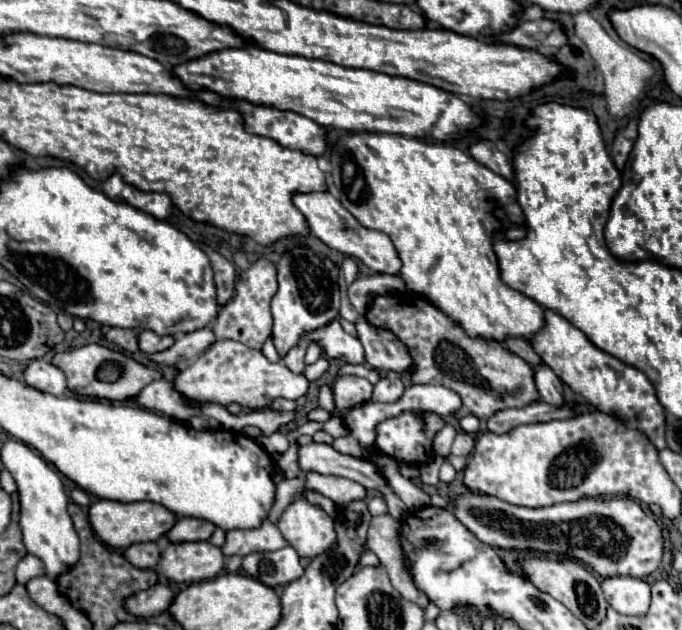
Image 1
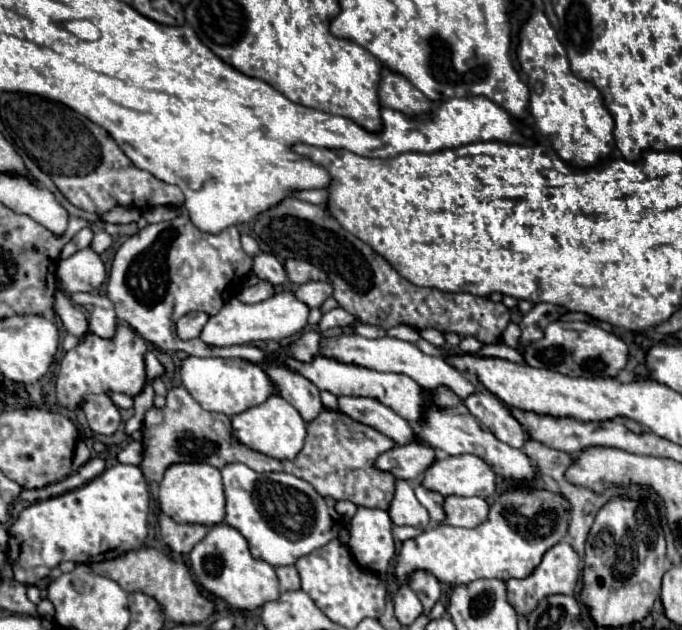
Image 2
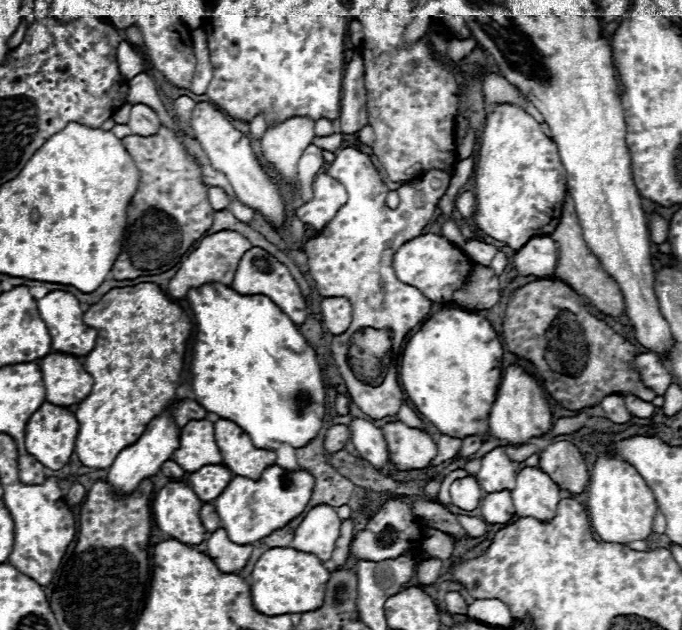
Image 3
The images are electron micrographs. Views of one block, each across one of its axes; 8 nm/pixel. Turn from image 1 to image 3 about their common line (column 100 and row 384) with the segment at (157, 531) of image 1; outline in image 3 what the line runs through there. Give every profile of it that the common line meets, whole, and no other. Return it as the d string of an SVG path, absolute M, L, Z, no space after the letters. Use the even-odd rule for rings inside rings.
M510 364L500 382L496 400L490 410L490 434L508 444L526 444L530 438L540 438L552 428L552 412L544 388L522 366Z

